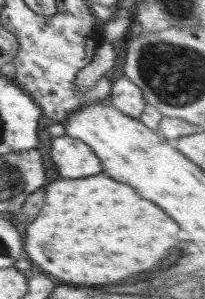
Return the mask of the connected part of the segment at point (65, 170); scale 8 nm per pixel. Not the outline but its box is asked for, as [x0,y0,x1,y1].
[52,133,103,179]

